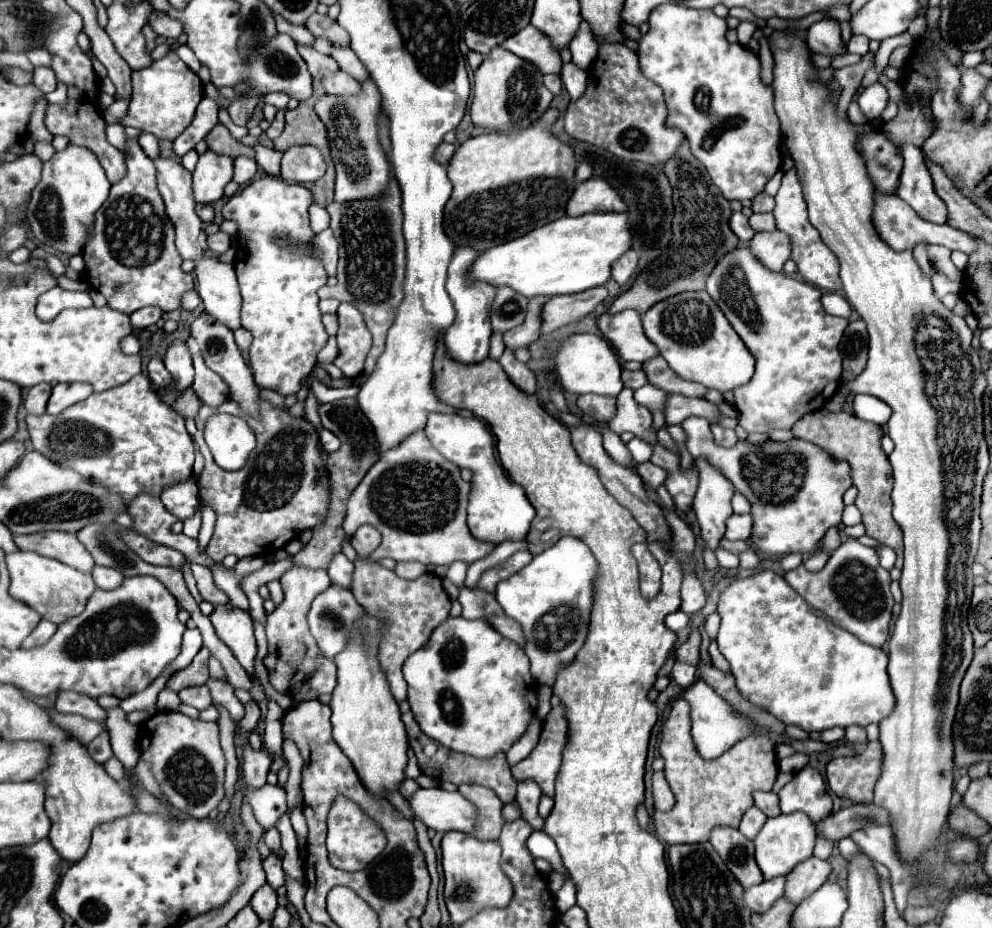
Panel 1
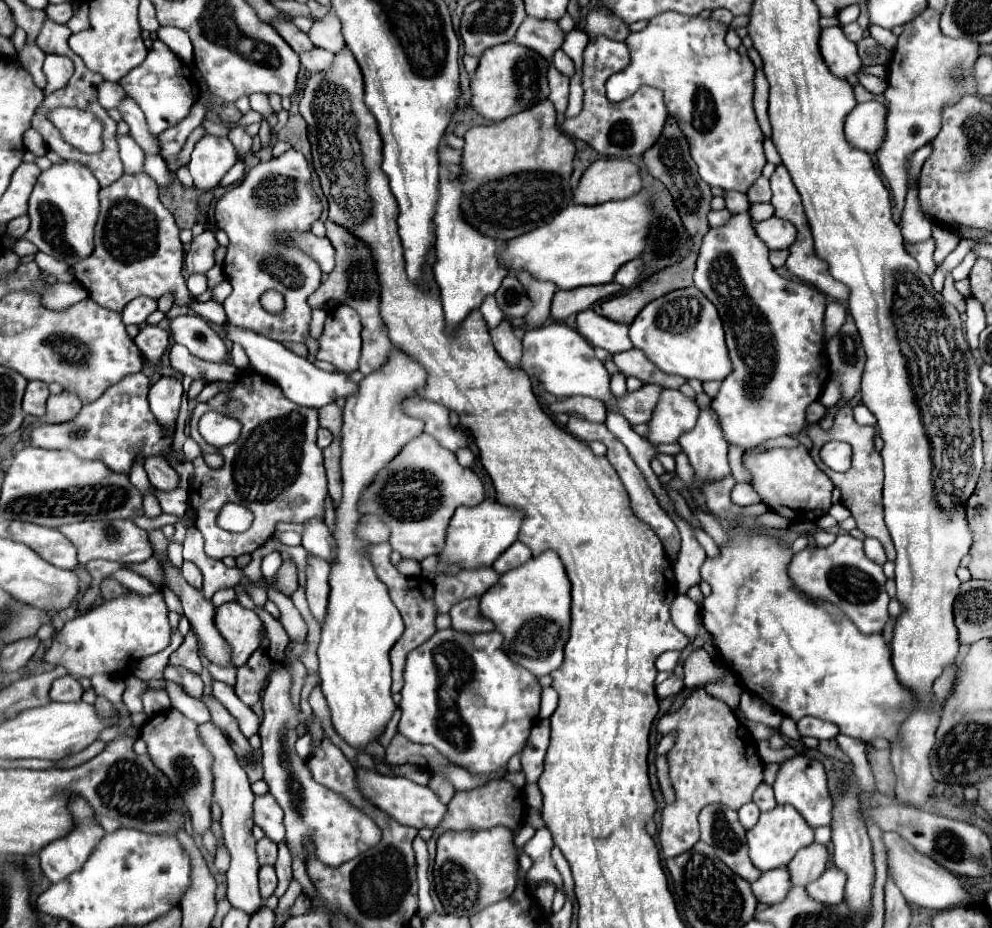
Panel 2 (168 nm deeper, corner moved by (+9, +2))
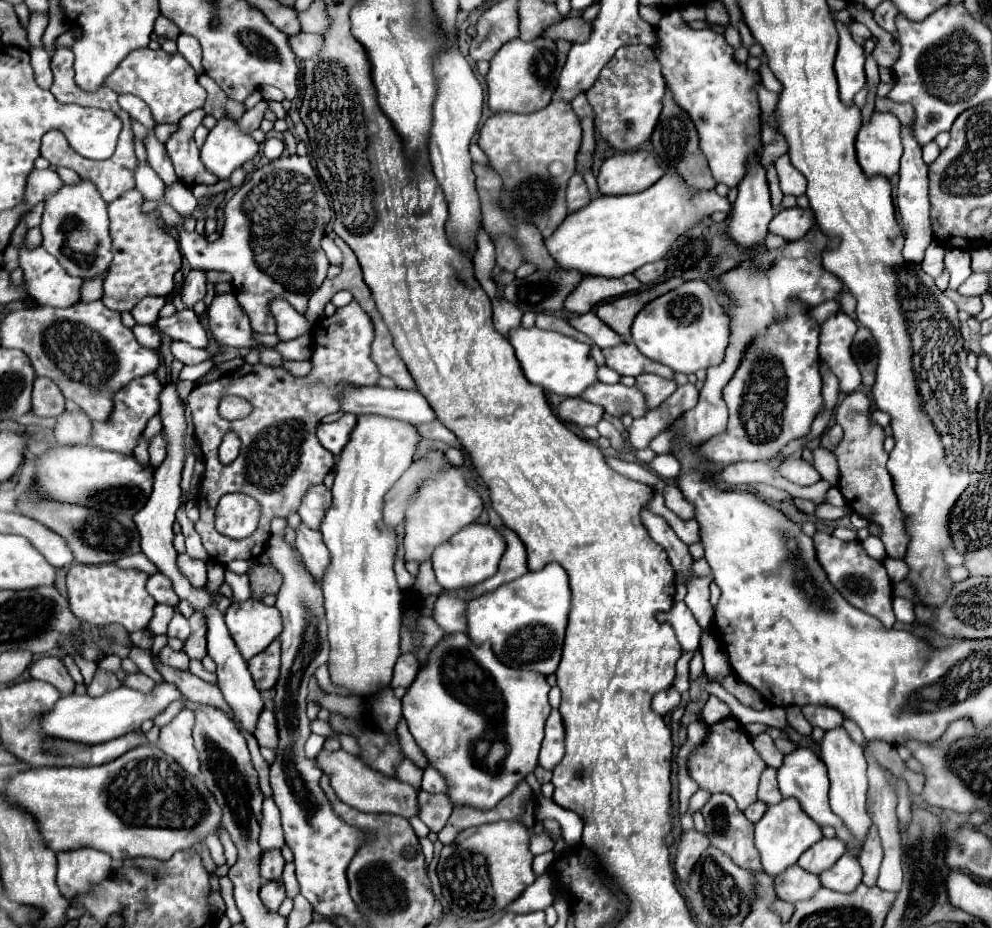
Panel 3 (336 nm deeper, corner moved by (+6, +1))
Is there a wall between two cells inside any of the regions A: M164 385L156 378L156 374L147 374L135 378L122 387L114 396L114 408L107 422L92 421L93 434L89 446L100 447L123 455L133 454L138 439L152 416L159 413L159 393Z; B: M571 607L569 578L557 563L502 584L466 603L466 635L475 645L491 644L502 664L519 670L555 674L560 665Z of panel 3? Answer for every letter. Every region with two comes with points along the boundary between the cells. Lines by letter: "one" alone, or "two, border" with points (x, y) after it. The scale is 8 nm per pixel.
A: one
B: one

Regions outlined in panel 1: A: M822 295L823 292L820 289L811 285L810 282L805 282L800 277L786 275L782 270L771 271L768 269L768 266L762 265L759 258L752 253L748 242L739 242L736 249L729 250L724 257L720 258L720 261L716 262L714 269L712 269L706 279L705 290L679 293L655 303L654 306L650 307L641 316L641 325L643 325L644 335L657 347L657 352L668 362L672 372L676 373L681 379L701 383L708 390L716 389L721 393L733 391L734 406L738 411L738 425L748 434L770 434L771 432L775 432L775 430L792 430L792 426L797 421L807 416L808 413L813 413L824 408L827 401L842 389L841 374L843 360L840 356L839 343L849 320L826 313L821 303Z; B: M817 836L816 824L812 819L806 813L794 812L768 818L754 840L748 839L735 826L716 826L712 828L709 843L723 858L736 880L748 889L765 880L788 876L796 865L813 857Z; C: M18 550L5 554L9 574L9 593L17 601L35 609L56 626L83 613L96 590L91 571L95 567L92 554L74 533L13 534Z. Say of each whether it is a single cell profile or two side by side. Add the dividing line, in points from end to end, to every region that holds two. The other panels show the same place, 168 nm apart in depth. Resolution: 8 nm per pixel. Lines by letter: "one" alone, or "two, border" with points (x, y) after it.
A: two, border (705, 289), (754, 359), (754, 372), (751, 377), (745, 383), (737, 385), (732, 390)
B: two, border (753, 840), (755, 862), (765, 879)
C: two, border (18, 549), (34, 550), (45, 556), (56, 558), (80, 571), (90, 573)

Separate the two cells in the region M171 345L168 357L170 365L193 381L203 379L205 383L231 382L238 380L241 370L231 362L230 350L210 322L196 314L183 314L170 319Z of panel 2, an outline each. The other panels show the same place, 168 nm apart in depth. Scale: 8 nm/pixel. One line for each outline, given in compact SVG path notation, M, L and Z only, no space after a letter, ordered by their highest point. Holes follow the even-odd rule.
M183 314L170 319L172 343L181 344L192 355L211 363L231 361L230 350L219 333L211 328L210 322L196 314Z
M171 343L169 348L168 357L171 367L182 375L190 377L193 381L203 379L205 383L235 382L240 376L241 370L231 361L228 363L203 361L192 355L187 347L177 343Z

